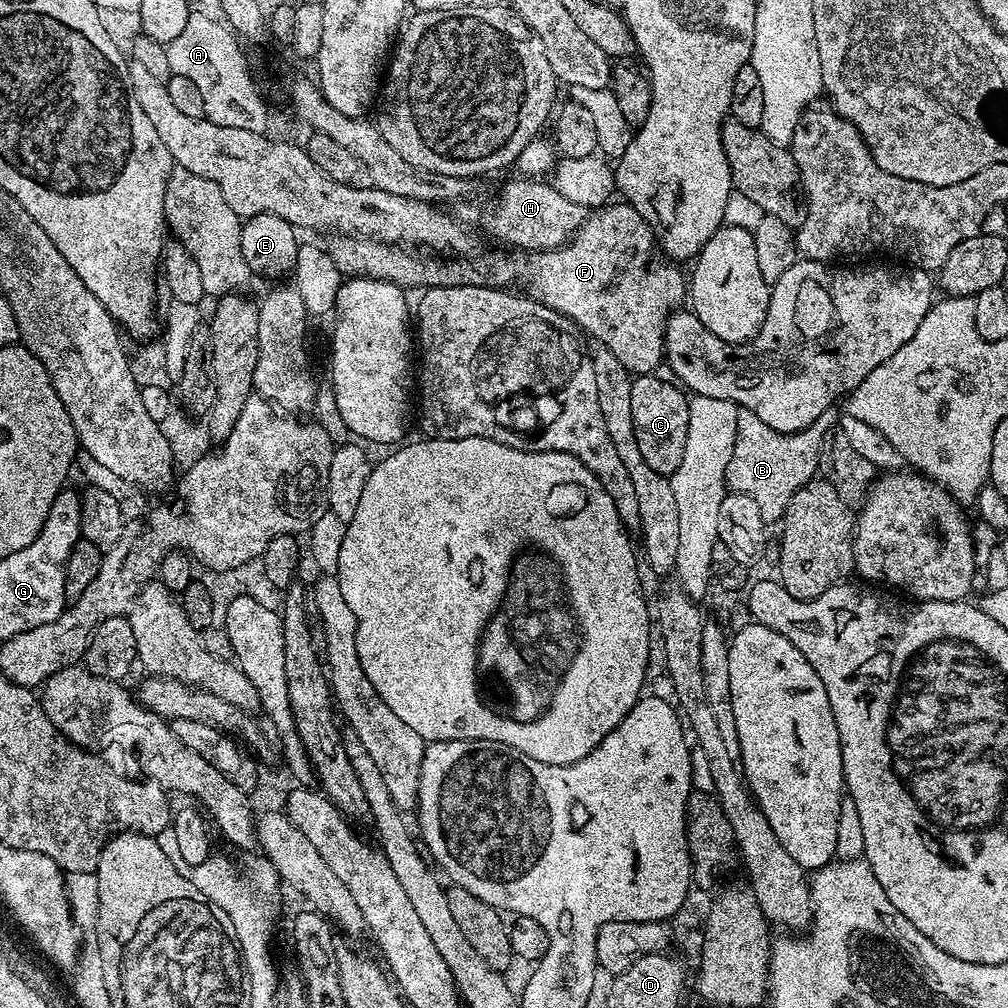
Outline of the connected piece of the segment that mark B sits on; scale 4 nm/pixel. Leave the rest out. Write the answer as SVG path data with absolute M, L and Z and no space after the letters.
M835 407L822 410L822 414L818 414L810 426L797 432L779 432L770 430L770 426L766 426L766 422L762 422L750 410L740 408L736 414L734 450L726 466L724 483L727 491L754 498L764 525L779 525L792 495L817 475L822 442L826 434L837 427L836 411Z

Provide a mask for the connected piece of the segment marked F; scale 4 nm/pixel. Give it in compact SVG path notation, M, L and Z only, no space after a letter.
M609 202L603 208L589 211L567 244L545 252L516 250L511 253L513 256L507 256L504 252L492 252L477 264L472 260L448 260L445 264L432 260L427 264L400 246L377 242L371 238L336 234L328 244L328 256L338 271L345 272L345 277L390 280L401 286L420 284L419 286L445 288L459 284L485 284L487 288L507 289L516 280L515 287L523 295L543 304L545 308L559 312L561 317L568 319L569 316L582 331L589 332L597 340L600 348L610 350L610 354L614 354L614 358L618 358L620 365L627 368L629 373L648 374L659 369L656 367L665 359L664 325L669 315L683 305L680 303L685 303L686 276L676 269L679 267L675 263L659 264L652 257L654 237L646 218L642 218L642 214L638 214L638 210L634 210L627 202L616 203Z

